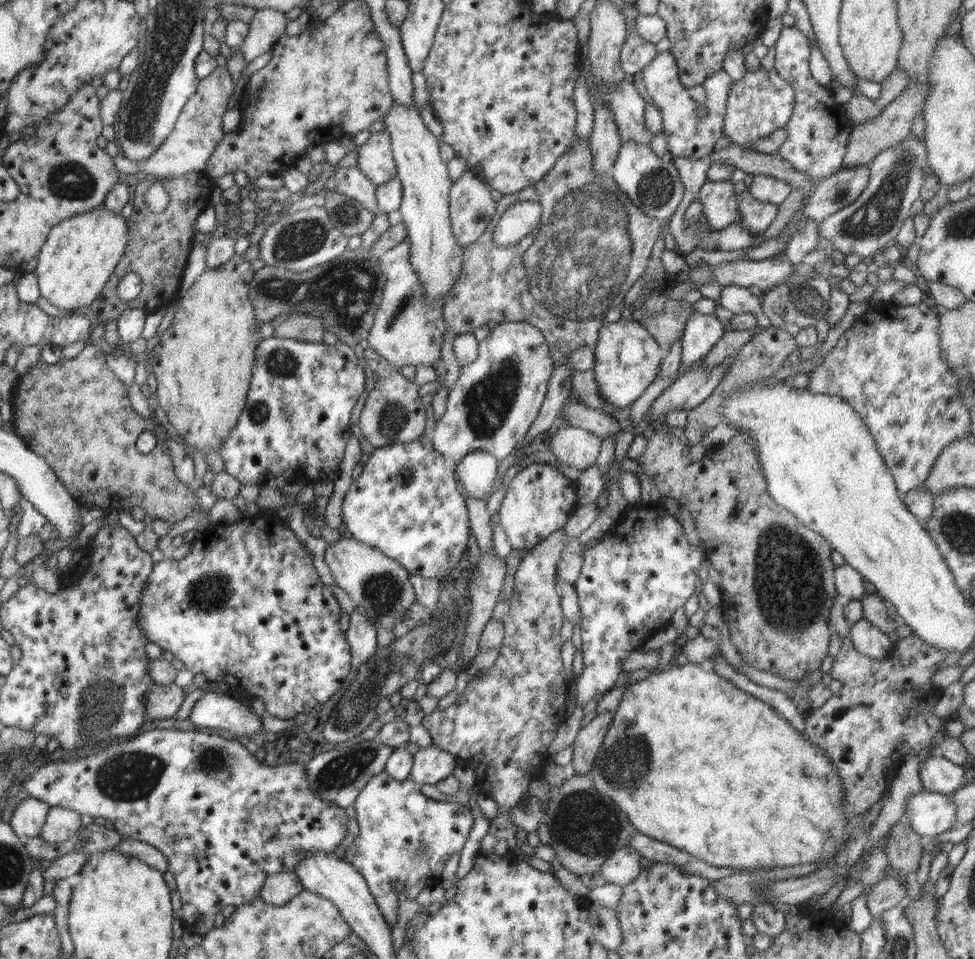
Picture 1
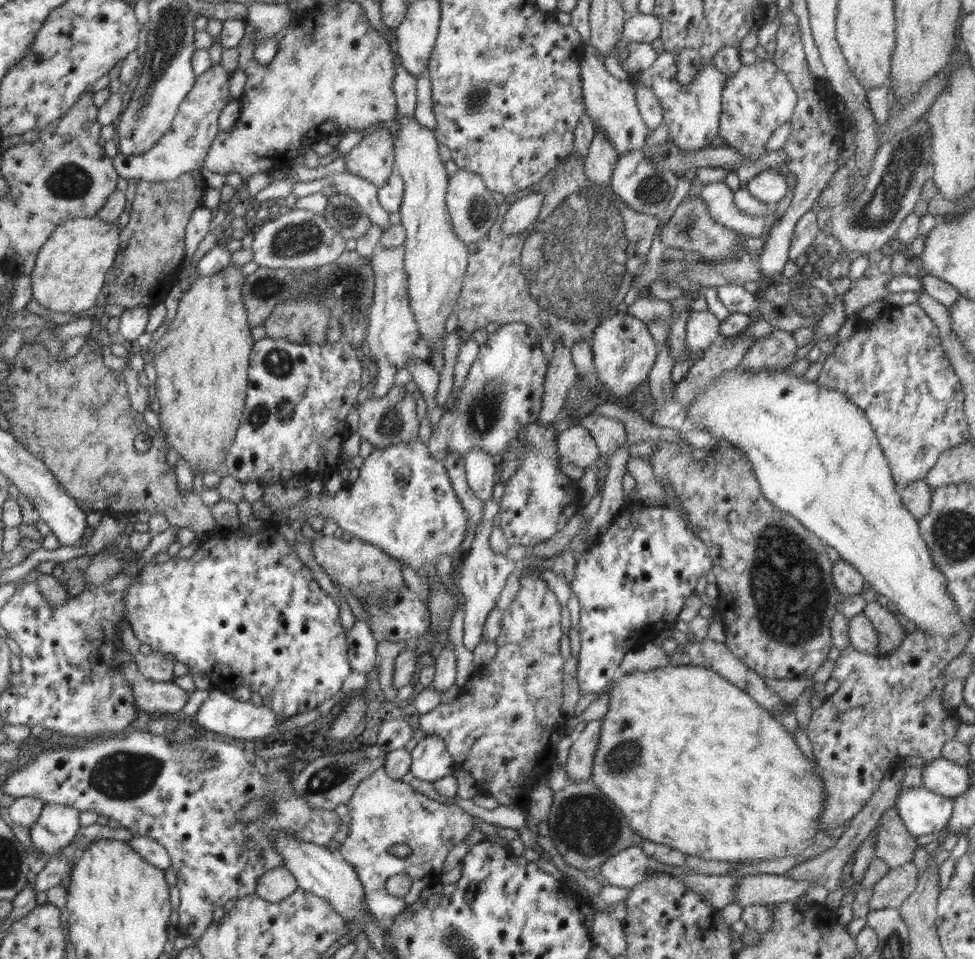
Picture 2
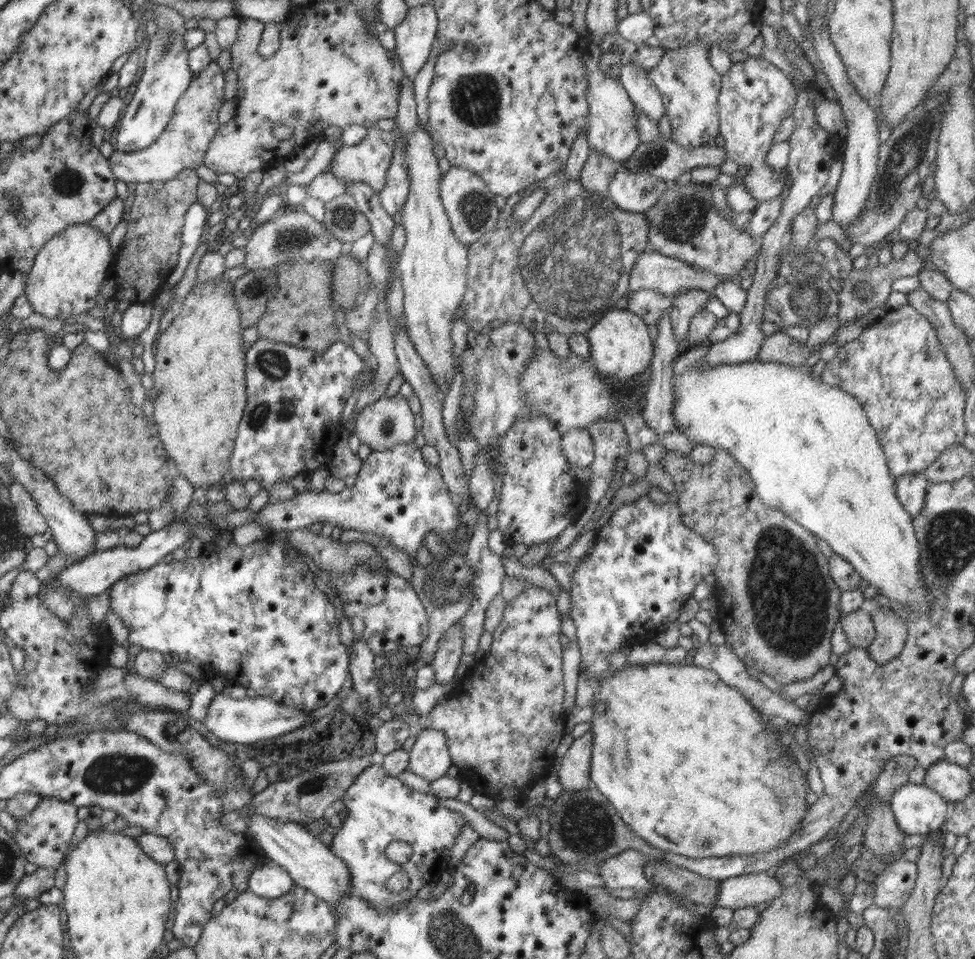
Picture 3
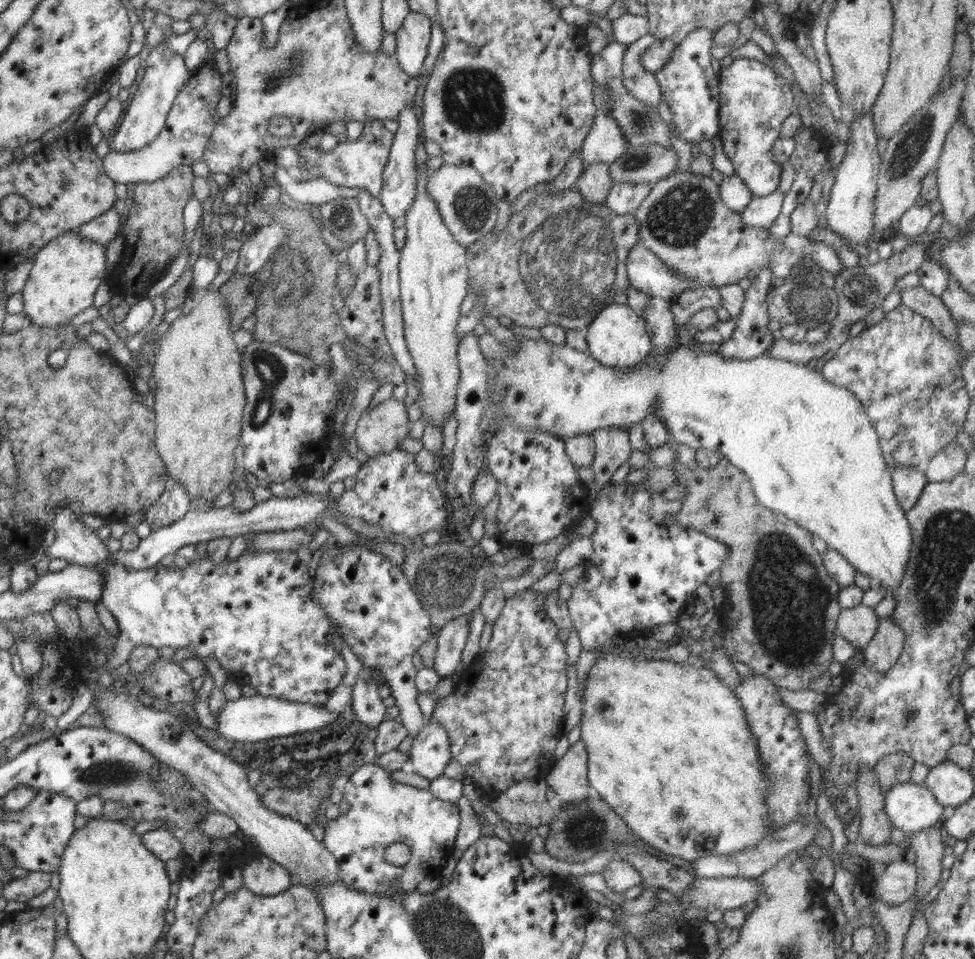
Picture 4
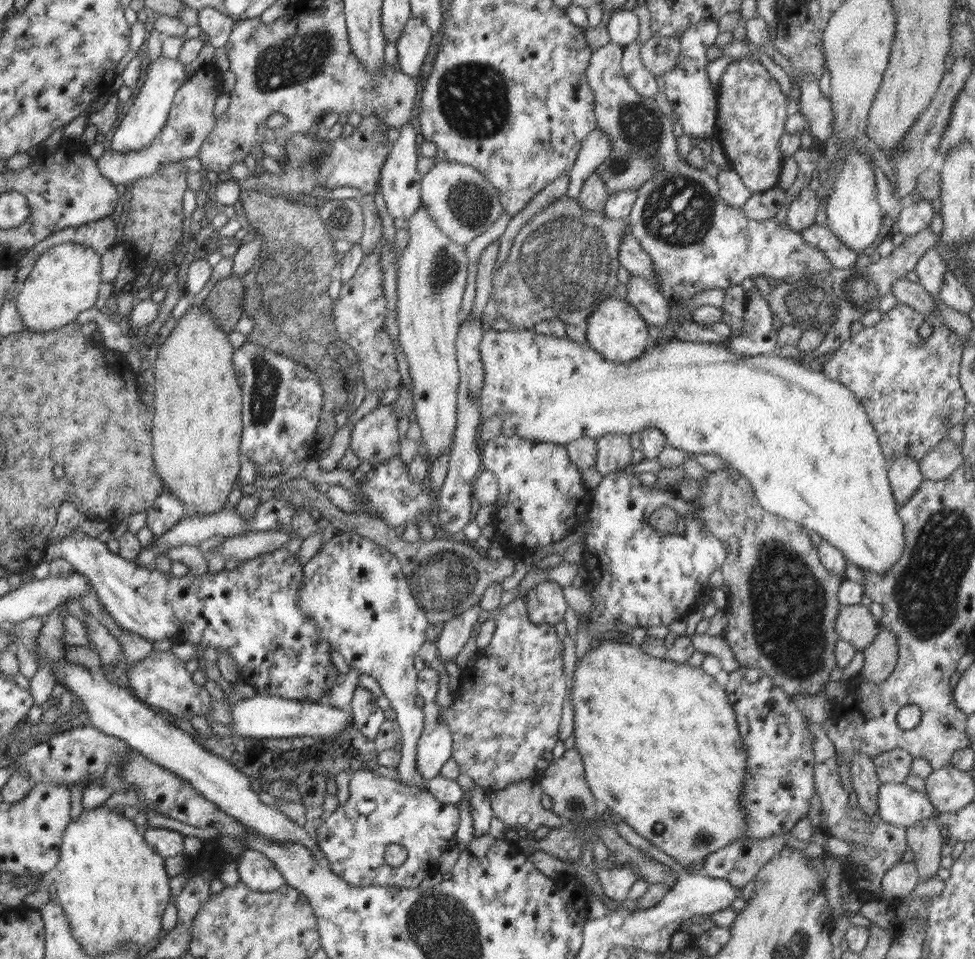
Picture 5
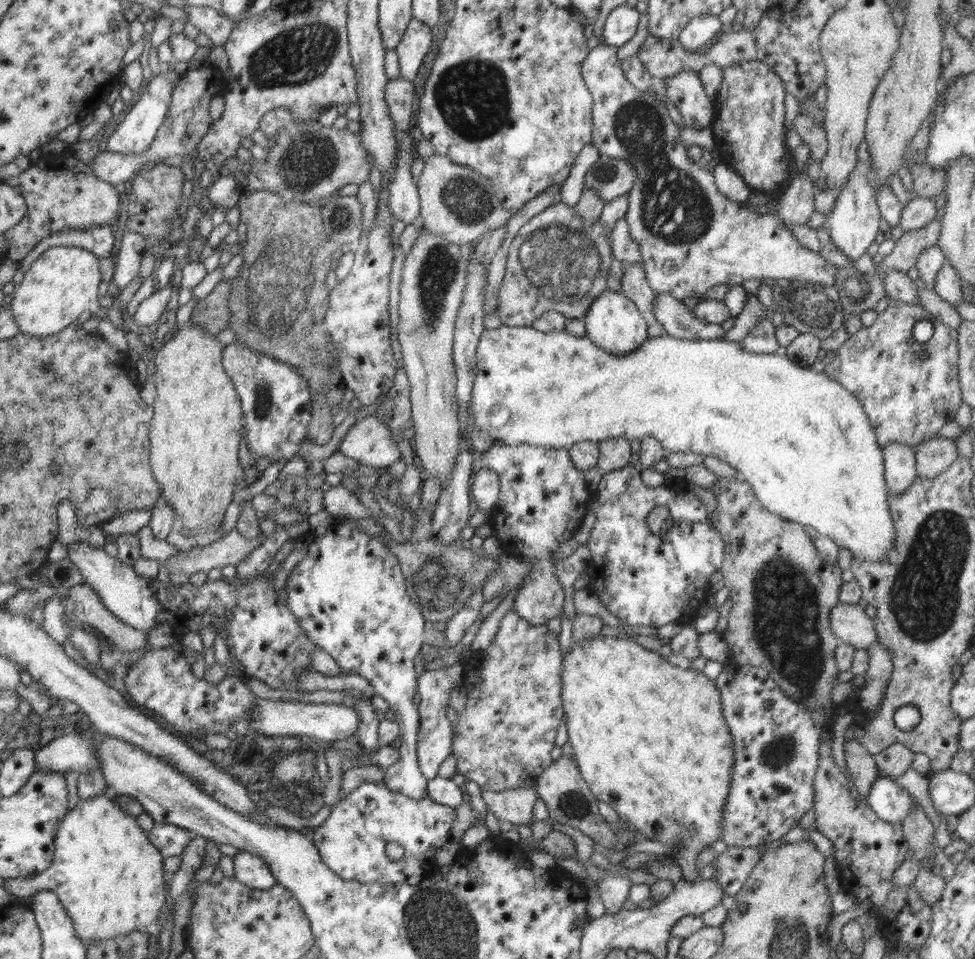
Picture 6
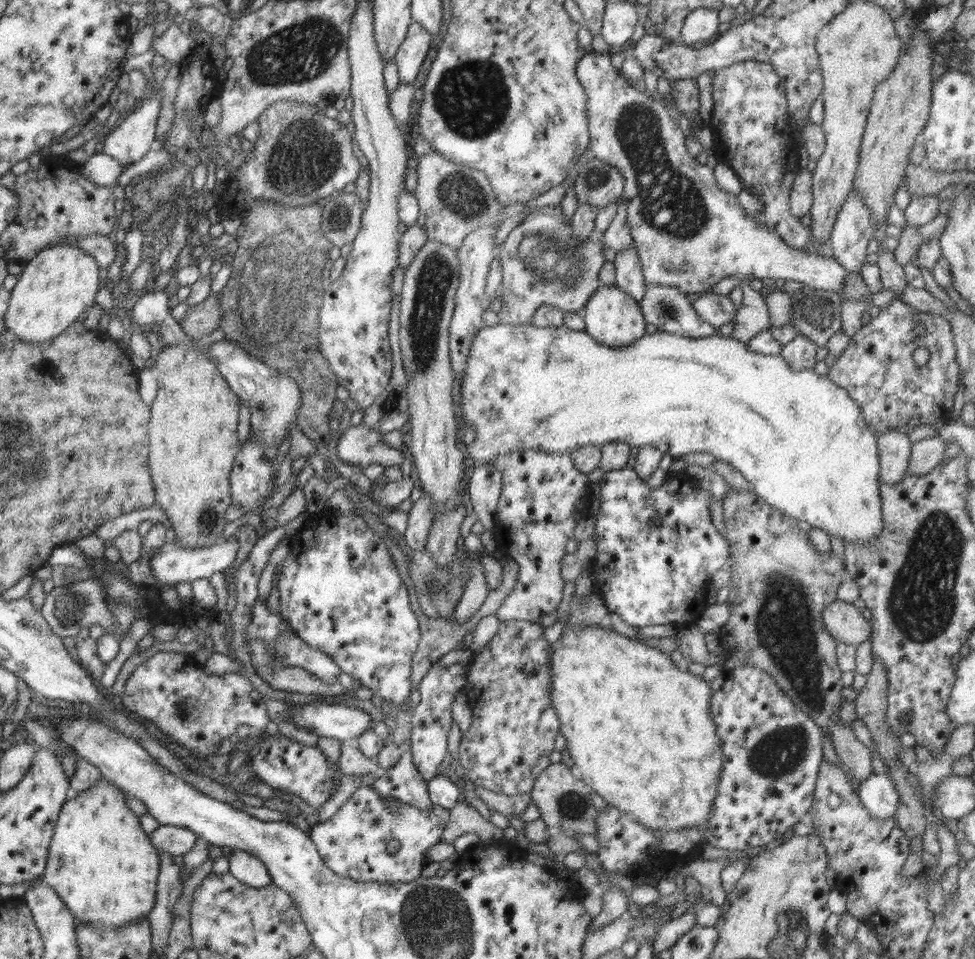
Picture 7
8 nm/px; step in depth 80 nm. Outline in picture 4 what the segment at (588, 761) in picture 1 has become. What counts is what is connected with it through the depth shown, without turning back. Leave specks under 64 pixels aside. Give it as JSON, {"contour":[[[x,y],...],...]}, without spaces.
{"contour":[[[580,739],[556,760],[545,777],[548,788],[560,796],[561,806],[580,802],[591,794],[587,758],[586,747]]]}

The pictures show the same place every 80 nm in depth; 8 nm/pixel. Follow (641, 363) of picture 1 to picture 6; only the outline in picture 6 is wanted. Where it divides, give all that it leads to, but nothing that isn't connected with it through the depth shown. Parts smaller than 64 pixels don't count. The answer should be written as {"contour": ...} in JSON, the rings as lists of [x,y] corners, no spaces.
{"contour":[[[614,291],[602,292],[583,316],[586,336],[612,356],[626,356],[635,351],[647,338],[649,320],[632,304],[632,300]]]}

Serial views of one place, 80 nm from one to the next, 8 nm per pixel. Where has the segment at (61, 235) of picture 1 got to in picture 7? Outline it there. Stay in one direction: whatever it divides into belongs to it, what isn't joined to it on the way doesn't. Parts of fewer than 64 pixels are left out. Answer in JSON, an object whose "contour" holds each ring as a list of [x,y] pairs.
{"contour":[[[66,244],[57,245],[42,250],[25,265],[10,294],[5,314],[5,328],[18,340],[36,344],[52,340],[76,321],[82,312],[96,305],[100,268],[96,260],[84,251]]]}

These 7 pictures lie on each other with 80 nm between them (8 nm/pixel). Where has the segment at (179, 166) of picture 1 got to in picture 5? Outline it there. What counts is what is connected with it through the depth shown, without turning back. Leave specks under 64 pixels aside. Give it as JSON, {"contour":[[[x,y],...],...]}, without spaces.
{"contour":[[[192,75],[192,78],[186,80],[176,91],[166,124],[146,148],[125,153],[112,149],[103,152],[97,159],[102,176],[105,176],[112,184],[126,185],[137,178],[147,177],[158,172],[166,164],[178,163],[183,159],[198,156],[202,143],[215,125],[216,118],[212,111],[218,94],[220,94],[218,80],[212,80],[212,76],[208,80],[194,80]]]}

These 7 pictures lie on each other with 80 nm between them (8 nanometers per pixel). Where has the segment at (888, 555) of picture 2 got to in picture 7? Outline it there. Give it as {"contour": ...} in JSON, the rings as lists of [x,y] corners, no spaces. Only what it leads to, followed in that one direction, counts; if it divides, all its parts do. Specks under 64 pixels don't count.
{"contour":[[[495,324],[485,325],[474,337],[470,345],[470,356],[466,362],[466,376],[461,380],[460,404],[462,404],[462,428],[458,439],[466,451],[466,459],[471,463],[492,465],[499,454],[512,454],[517,450],[538,449],[546,454],[562,454],[578,447],[602,447],[607,442],[625,441],[630,446],[653,446],[663,454],[680,457],[689,452],[705,452],[717,456],[719,460],[728,462],[742,473],[750,482],[753,493],[757,494],[765,504],[776,508],[784,516],[797,521],[806,521],[812,527],[819,528],[829,535],[833,534],[846,541],[854,541],[863,545],[877,539],[882,532],[882,503],[879,493],[879,456],[877,436],[870,424],[865,421],[858,403],[850,398],[848,391],[840,388],[826,376],[816,374],[814,369],[794,371],[788,367],[781,354],[764,355],[752,352],[747,343],[734,337],[723,337],[722,334],[690,338],[666,331],[646,333],[641,339],[623,347],[610,348],[601,345],[585,330],[575,331],[565,324],[559,327],[540,328],[530,325]]]}

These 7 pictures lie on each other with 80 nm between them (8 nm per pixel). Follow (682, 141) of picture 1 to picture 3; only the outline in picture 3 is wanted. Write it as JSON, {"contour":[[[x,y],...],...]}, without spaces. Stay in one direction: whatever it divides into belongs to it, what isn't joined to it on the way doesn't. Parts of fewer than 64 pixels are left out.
{"contour":[[[694,45],[666,50],[658,64],[647,71],[661,97],[668,115],[672,133],[669,140],[686,148],[713,143],[719,135],[719,90],[721,75],[711,67],[705,55]]]}

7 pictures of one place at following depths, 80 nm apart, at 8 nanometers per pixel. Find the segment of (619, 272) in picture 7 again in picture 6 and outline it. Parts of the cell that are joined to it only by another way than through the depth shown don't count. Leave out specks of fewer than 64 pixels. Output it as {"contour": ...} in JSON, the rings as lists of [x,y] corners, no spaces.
{"contour":[[[622,263],[622,271],[621,294],[632,300],[632,304],[643,316],[648,320],[653,320],[650,316],[653,316],[656,292],[648,285],[643,268]]]}

